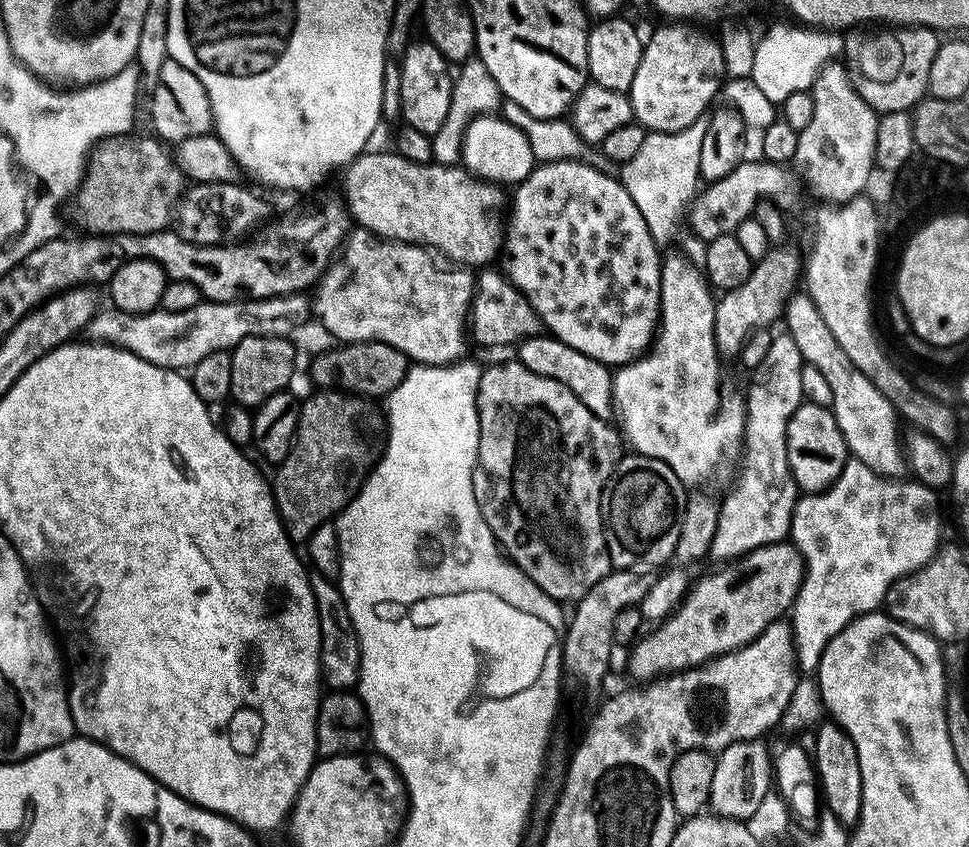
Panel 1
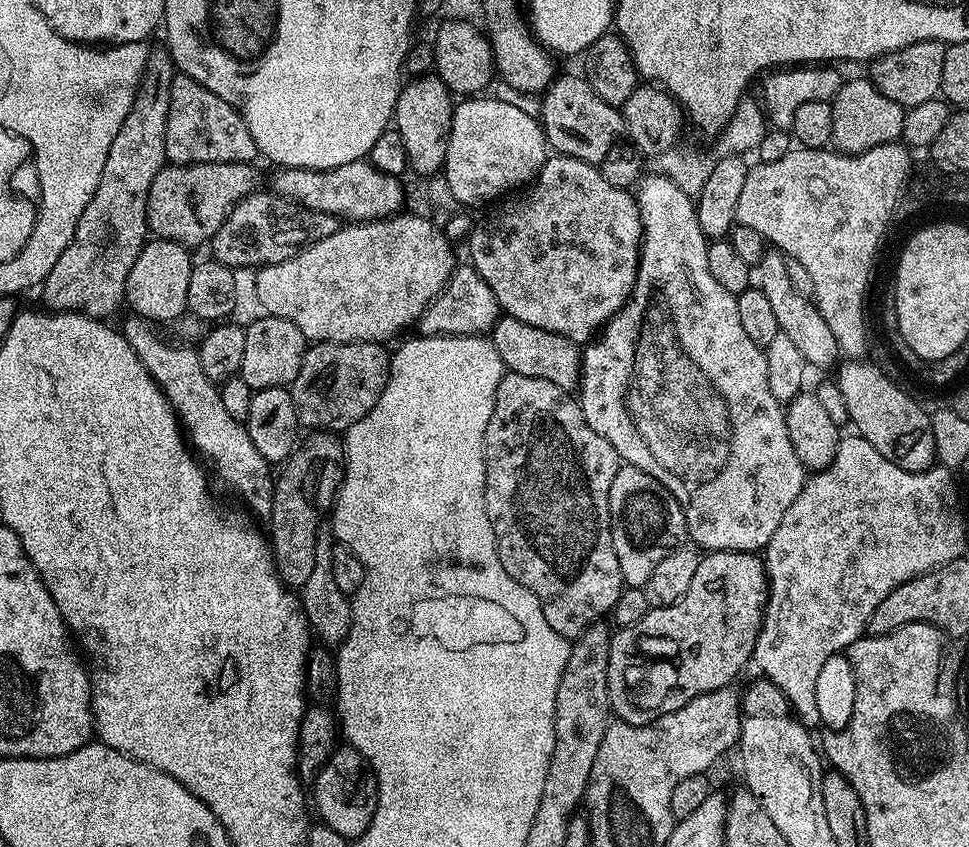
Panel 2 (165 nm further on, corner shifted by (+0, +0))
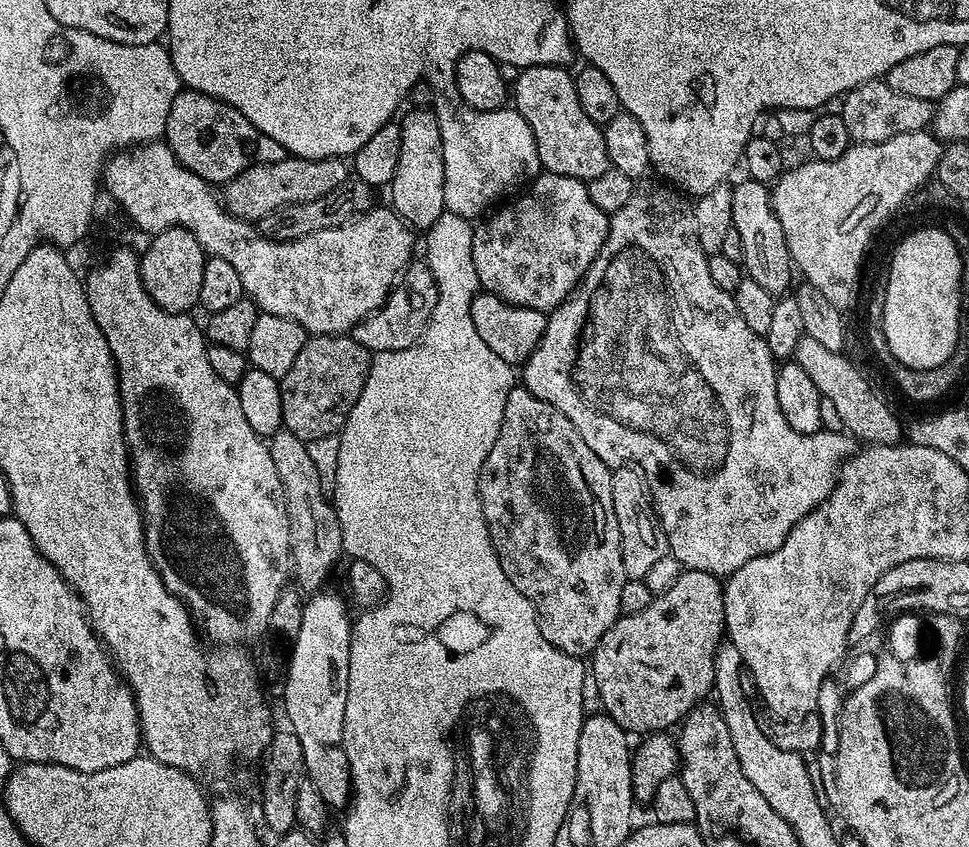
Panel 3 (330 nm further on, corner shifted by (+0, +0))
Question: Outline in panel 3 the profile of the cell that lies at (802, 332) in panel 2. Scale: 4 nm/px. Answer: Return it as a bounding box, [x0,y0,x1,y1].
[730,178,794,294]

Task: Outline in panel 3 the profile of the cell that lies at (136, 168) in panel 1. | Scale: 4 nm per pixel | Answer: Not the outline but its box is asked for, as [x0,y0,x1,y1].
[222,155,350,222]

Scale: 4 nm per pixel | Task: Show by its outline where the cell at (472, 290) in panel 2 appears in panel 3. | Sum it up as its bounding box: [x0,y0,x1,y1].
[350,262,438,354]

